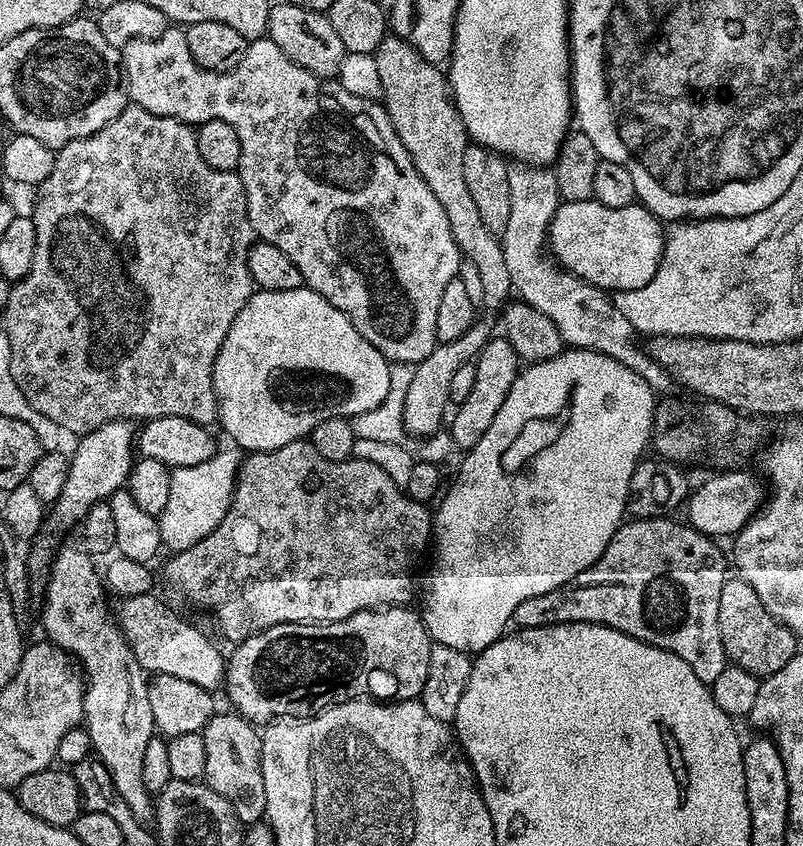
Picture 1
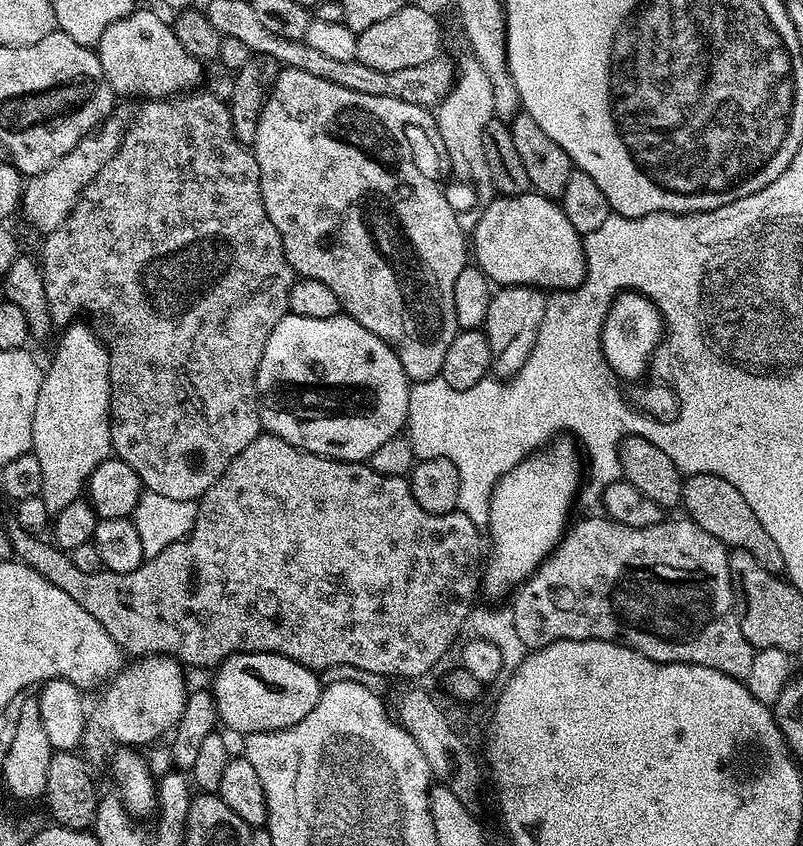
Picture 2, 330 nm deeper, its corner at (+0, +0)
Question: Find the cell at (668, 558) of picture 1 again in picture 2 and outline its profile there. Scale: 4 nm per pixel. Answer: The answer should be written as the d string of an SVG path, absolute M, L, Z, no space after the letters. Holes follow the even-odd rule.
M588 514L585 520L580 520L571 525L565 531L556 549L540 563L532 575L515 589L510 609L513 614L515 629L522 638L522 642L528 650L545 648L559 640L605 640L615 644L625 644L638 654L650 658L659 664L697 664L706 666L710 670L718 670L727 676L733 676L736 680L747 681L750 674L750 662L754 655L754 649L750 642L746 642L746 634L742 634L740 617L738 615L738 600L734 595L734 581L730 574L728 558L729 549L719 544L706 530L699 528L696 523L687 518L671 520L665 518L654 526L626 526L613 520L609 520L603 514Z

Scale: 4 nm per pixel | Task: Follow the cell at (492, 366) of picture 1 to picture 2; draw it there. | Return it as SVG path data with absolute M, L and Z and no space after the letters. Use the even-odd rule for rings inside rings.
M525 284L500 286L493 291L482 331L488 335L492 351L492 372L497 377L510 378L518 370L522 370L530 350L534 350L534 338L538 338L547 305L548 300L541 289Z

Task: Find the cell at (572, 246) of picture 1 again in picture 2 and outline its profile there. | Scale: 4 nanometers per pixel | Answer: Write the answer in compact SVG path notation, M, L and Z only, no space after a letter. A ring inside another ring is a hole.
M531 190L521 196L497 195L483 205L477 224L470 232L470 252L475 267L485 272L489 281L496 286L525 284L541 290L571 290L583 282L586 274L584 242L580 233L570 226L570 218L566 218L563 208L555 199Z

